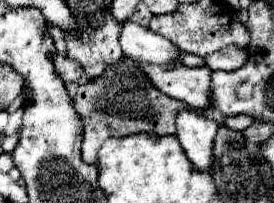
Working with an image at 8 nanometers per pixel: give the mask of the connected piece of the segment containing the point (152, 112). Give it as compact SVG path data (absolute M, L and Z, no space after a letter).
M121 58L119 62L105 66L101 76L91 78L85 84L79 84L73 106L83 122L83 160L89 164L97 162L97 152L109 136L127 136L127 134L137 134L137 132L149 132L149 134L159 134L159 136L175 134L175 112L177 108L187 108L185 102L175 102L173 98L161 94L153 86L153 82L145 76L141 66L129 58Z

